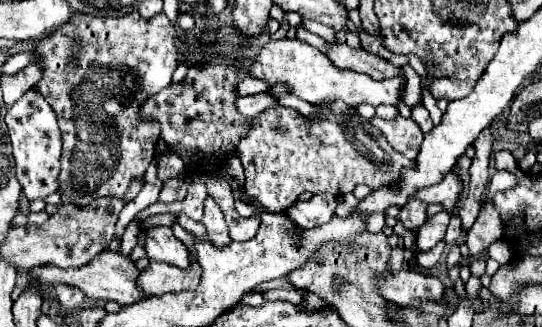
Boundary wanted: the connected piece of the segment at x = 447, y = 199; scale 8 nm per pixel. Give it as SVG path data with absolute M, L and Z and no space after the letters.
M448 173L444 177L444 181L440 181L438 185L420 189L420 193L416 193L414 199L422 199L426 203L442 203L444 211L450 213L458 201L460 191L462 191L462 181L458 177L454 177L454 173Z

